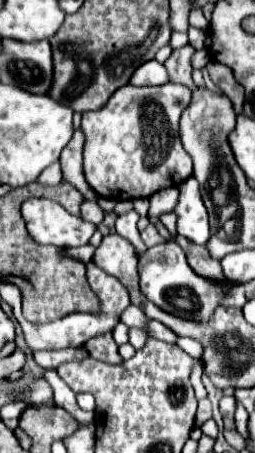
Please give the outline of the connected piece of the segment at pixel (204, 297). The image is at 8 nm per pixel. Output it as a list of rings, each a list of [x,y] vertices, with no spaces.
[[[165,213],[159,219],[169,229],[171,239],[167,243],[163,243],[163,245],[155,245],[155,247],[147,249],[141,255],[141,259],[139,259],[141,291],[145,293],[145,297],[149,301],[153,301],[165,313],[171,313],[175,317],[183,317],[183,319],[195,321],[195,323],[209,323],[213,313],[215,313],[215,309],[229,295],[229,291],[233,287],[237,287],[237,285],[235,285],[235,281],[227,281],[227,279],[211,281],[209,277],[195,275],[195,271],[187,265],[183,249],[175,241],[175,237],[177,237],[177,231],[175,231],[177,217],[175,217],[175,213]]]

